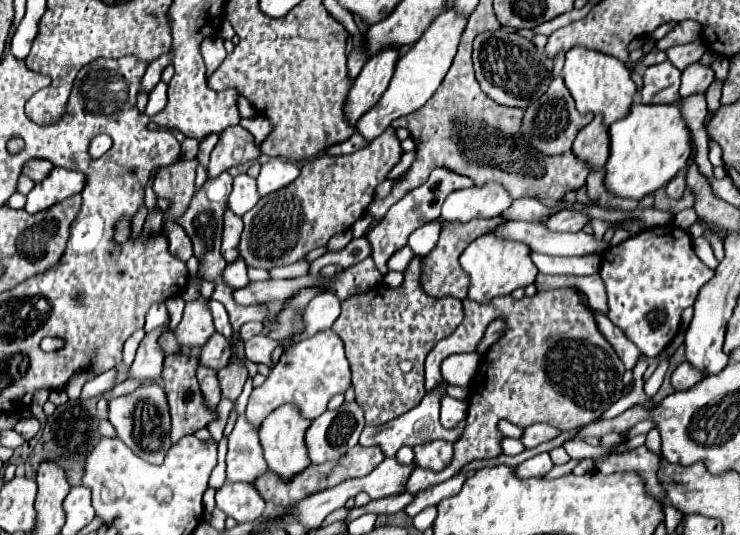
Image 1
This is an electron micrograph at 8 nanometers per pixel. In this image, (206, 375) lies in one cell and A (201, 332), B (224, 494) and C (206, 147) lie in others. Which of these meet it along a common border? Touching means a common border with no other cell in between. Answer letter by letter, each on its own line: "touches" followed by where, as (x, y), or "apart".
A: apart
B: apart
C: apart

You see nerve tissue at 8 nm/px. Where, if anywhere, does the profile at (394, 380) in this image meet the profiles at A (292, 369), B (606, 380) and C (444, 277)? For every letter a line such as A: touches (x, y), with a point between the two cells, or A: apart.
A: touches (344, 353)
B: touches (436, 344)
C: touches (426, 293)

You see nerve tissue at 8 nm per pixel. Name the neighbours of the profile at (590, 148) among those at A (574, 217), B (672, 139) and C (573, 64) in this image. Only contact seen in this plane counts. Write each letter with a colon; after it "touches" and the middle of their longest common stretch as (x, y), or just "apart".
A: apart
B: touches (609, 145)
C: touches (602, 119)

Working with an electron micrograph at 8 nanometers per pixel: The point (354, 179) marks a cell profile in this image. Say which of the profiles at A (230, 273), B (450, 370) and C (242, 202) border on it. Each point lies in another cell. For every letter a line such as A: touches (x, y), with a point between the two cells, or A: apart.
A: touches (243, 261)
B: apart
C: touches (252, 207)

